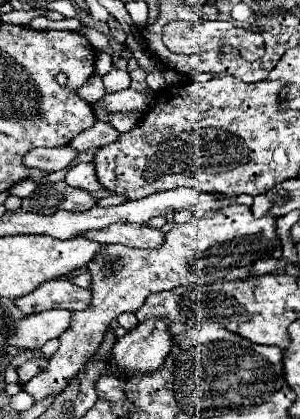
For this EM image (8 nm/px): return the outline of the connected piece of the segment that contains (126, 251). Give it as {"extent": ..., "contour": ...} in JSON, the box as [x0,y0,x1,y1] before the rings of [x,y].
{"extent":[23,204,281,402],"contour":[[[231,204],[227,208],[213,210],[205,216],[201,216],[201,218],[193,218],[187,224],[175,224],[169,230],[167,240],[161,244],[161,248],[145,250],[145,248],[129,248],[129,246],[121,246],[121,244],[105,246],[105,250],[101,250],[101,254],[97,254],[97,262],[87,266],[91,276],[93,276],[91,304],[85,310],[73,312],[73,322],[71,322],[69,330],[65,330],[65,334],[59,336],[59,350],[49,358],[47,368],[43,368],[35,378],[31,378],[23,386],[23,390],[29,392],[33,396],[33,400],[39,400],[39,402],[45,400],[45,398],[55,396],[57,392],[63,392],[65,386],[69,384],[69,380],[83,368],[83,364],[99,348],[99,344],[103,340],[103,334],[109,328],[111,320],[115,320],[123,312],[137,312],[143,306],[143,302],[149,294],[163,292],[163,290],[173,290],[177,286],[187,286],[187,284],[215,282],[217,278],[225,278],[225,274],[231,268],[251,266],[263,254],[273,254],[275,258],[279,258],[281,250],[279,250],[279,236],[277,236],[277,220],[279,218],[271,216],[271,214],[265,214],[263,218],[255,218],[251,214],[249,206]]]}

